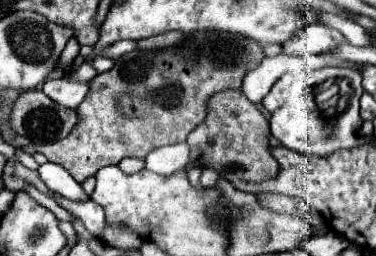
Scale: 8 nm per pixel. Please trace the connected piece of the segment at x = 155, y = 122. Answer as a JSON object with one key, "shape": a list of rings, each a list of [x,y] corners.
{"shape":[[[189,33],[185,43],[157,49],[157,51],[131,51],[115,61],[115,67],[107,73],[96,75],[91,79],[91,91],[85,101],[77,107],[79,123],[75,129],[61,141],[35,145],[33,149],[43,153],[47,161],[57,163],[69,171],[69,175],[83,183],[87,177],[95,175],[101,167],[117,165],[123,157],[139,157],[145,159],[157,147],[181,143],[187,135],[205,119],[205,105],[211,93],[219,93],[225,89],[241,89],[243,77],[251,69],[255,69],[263,61],[265,53],[257,41],[249,41],[247,37],[237,37],[235,33]]]}

